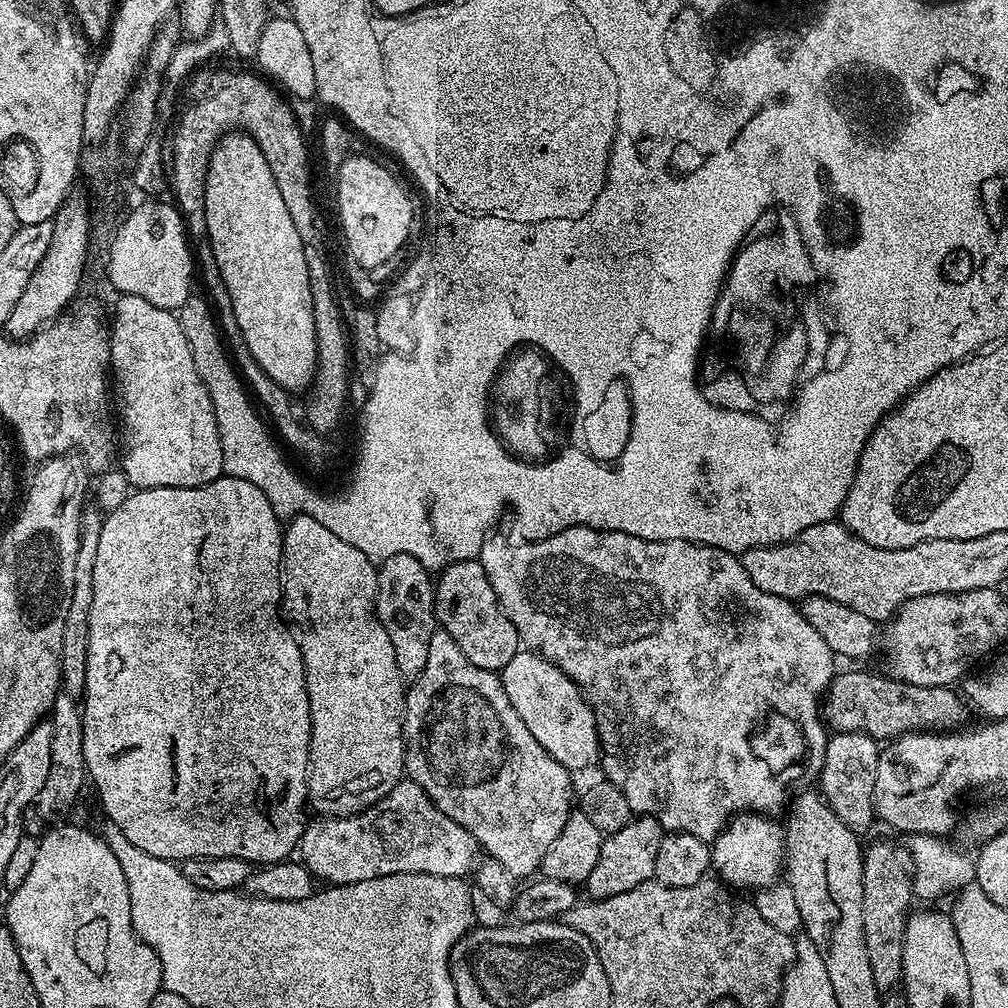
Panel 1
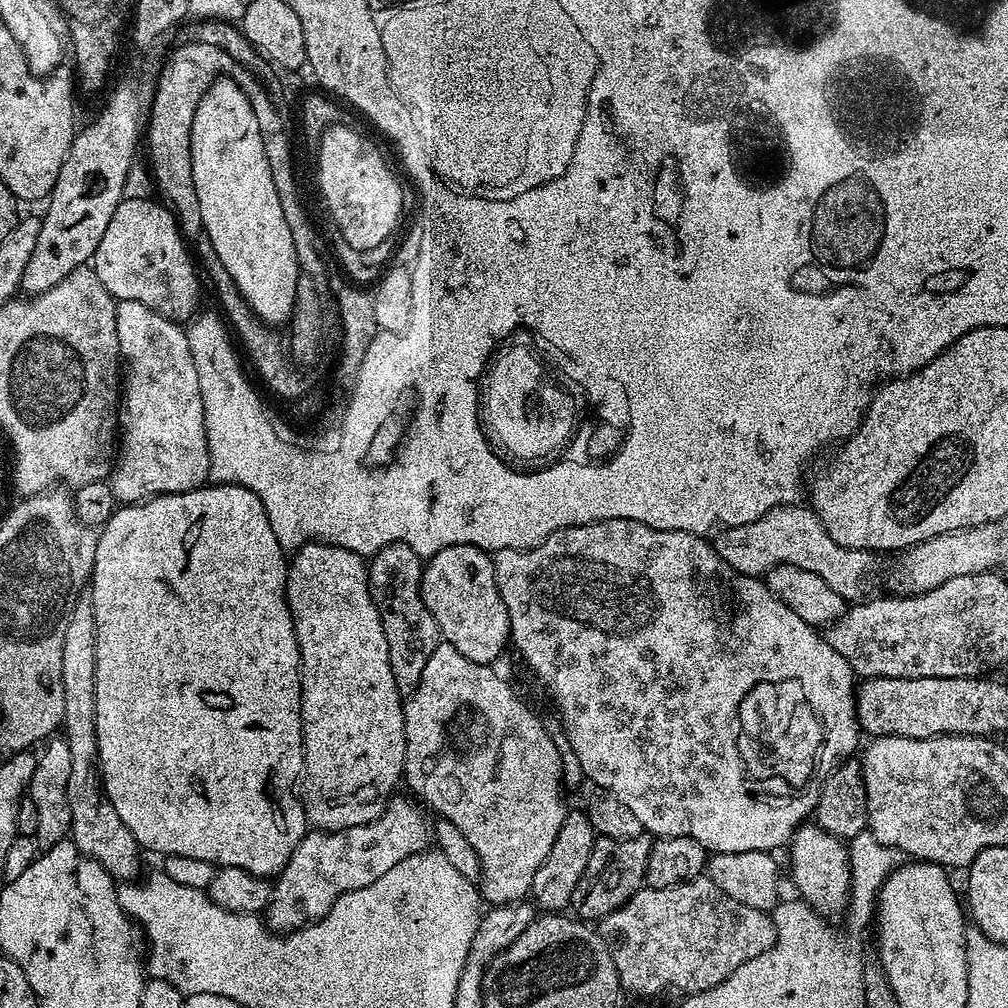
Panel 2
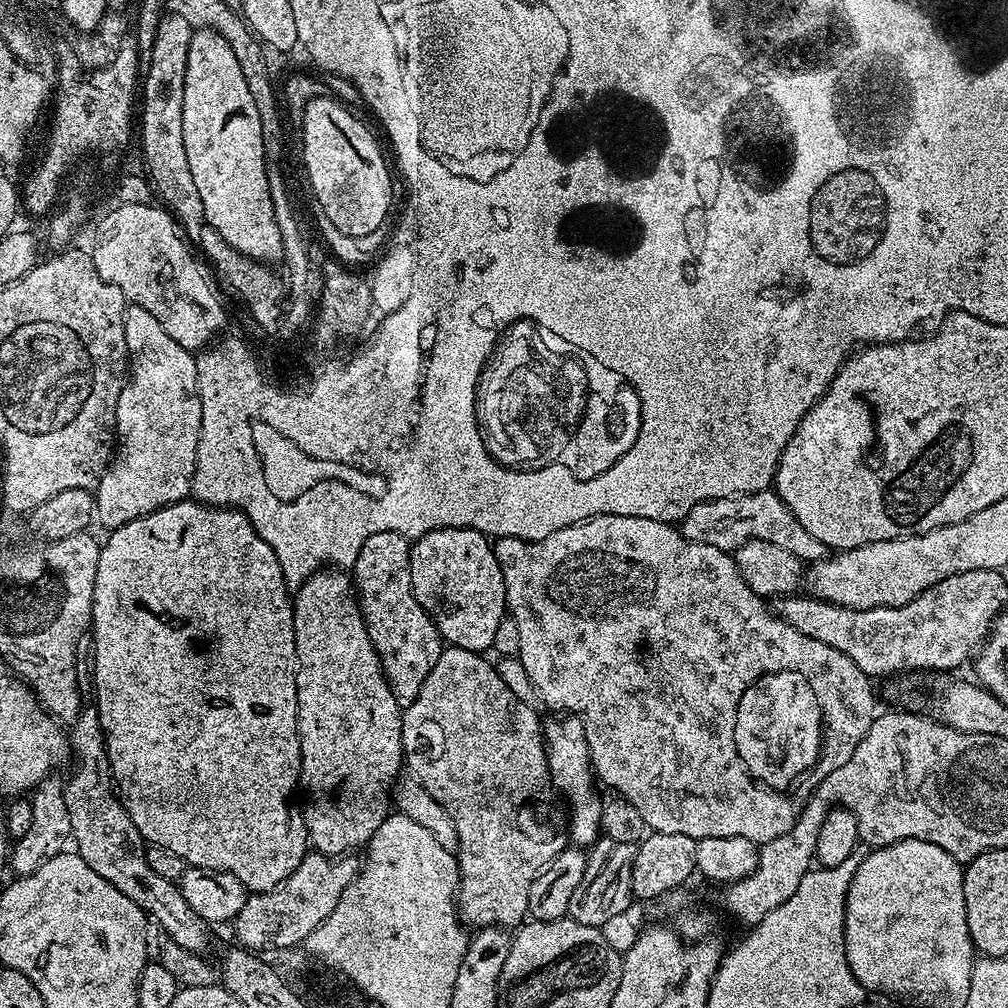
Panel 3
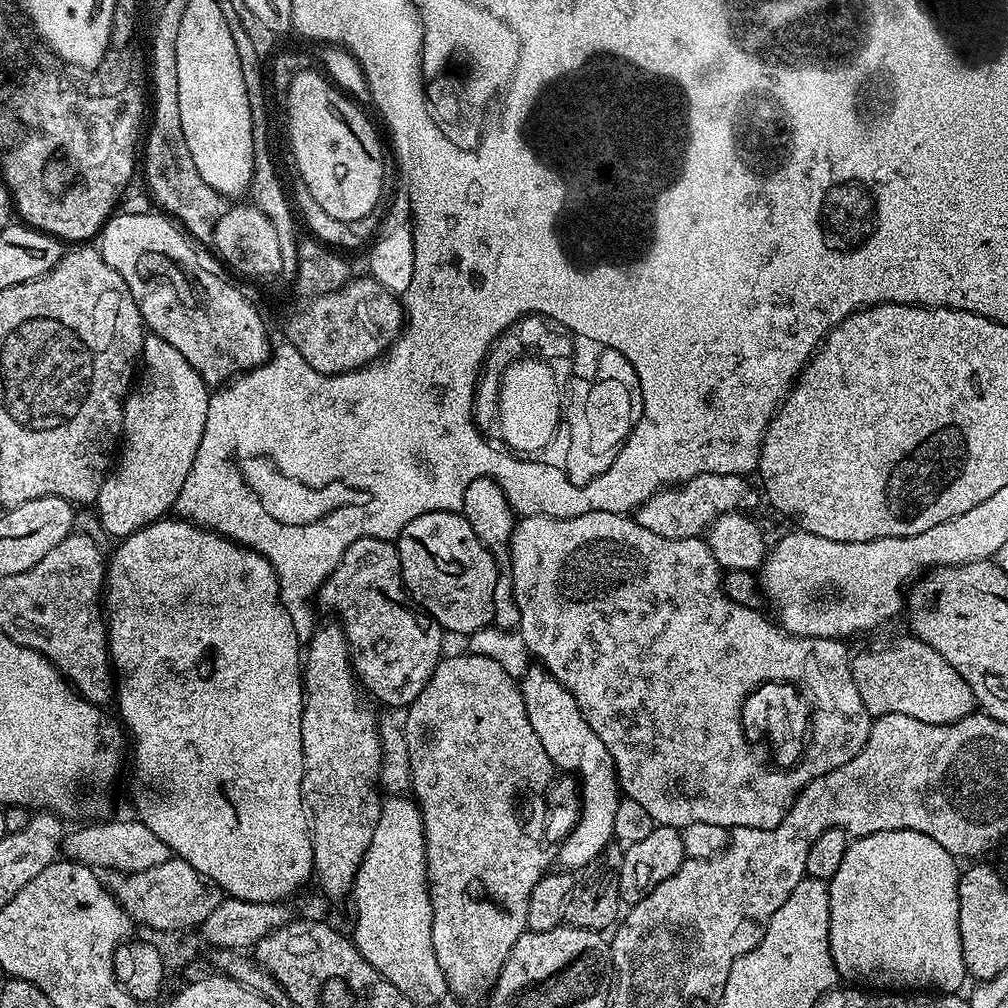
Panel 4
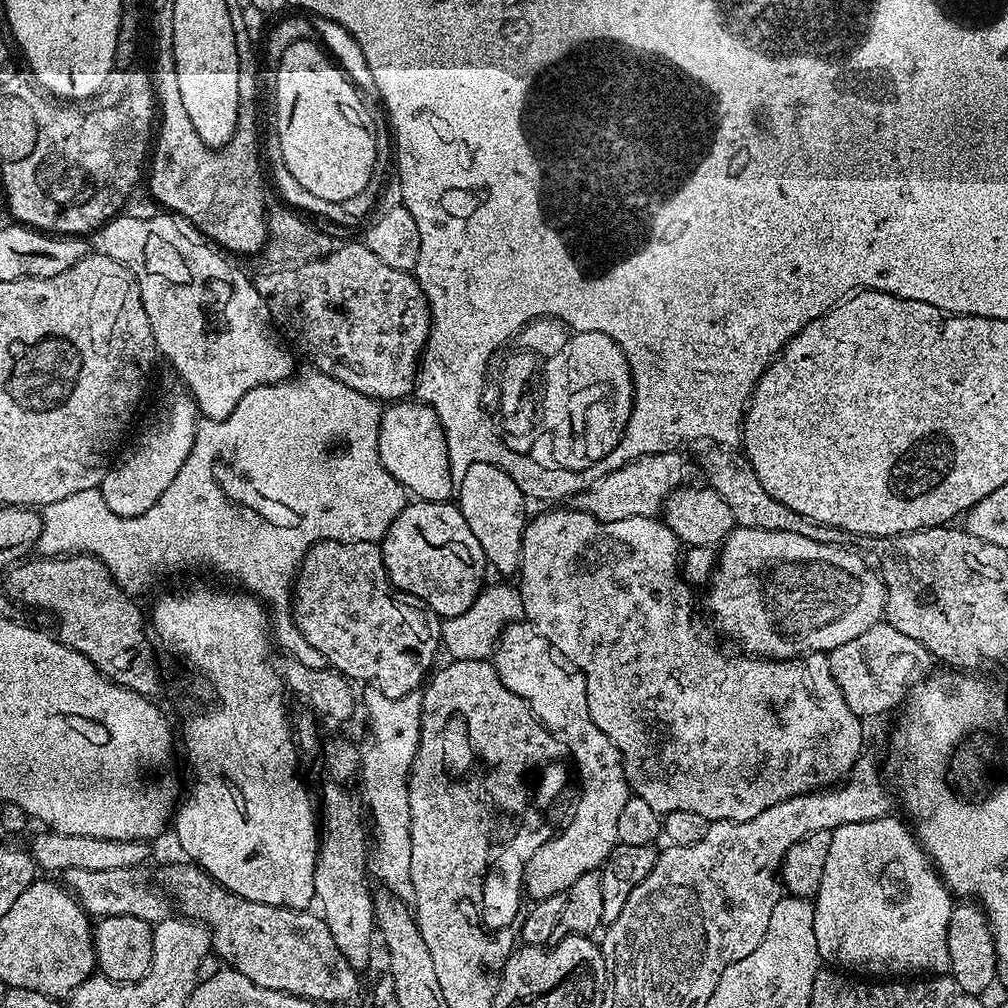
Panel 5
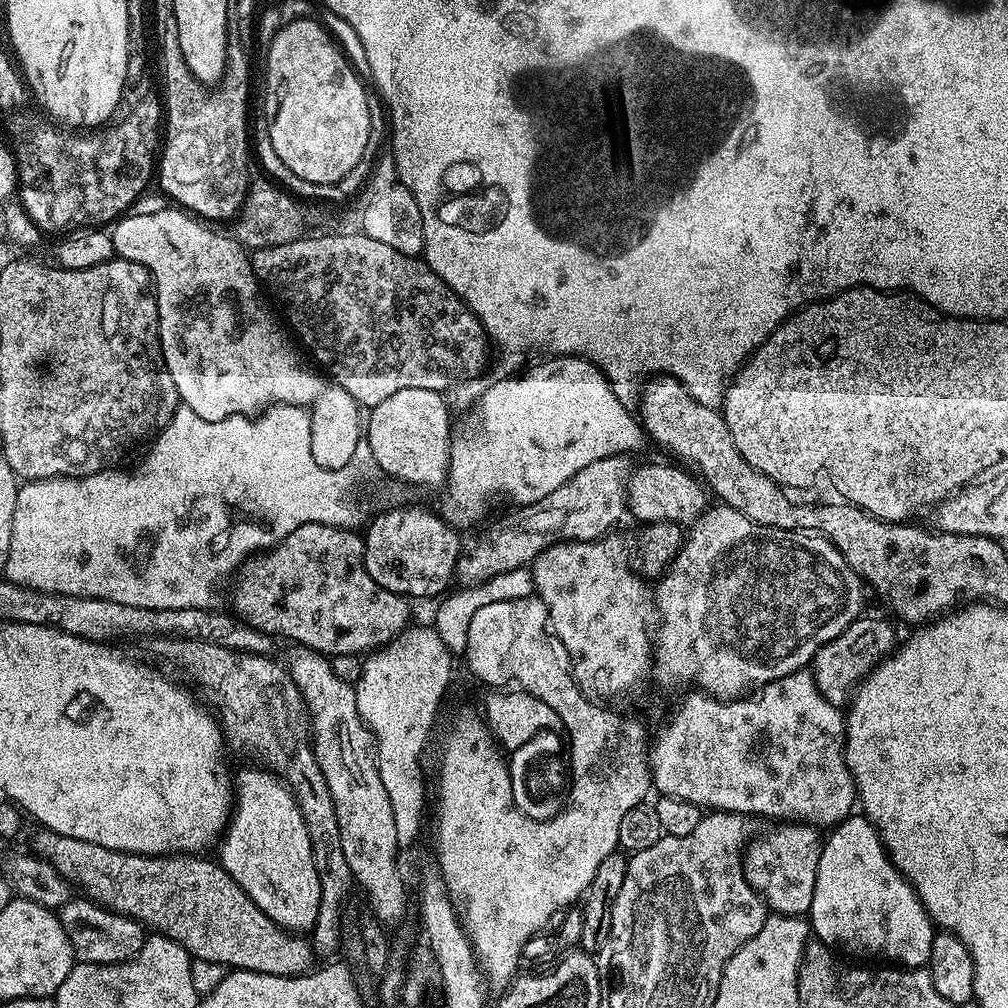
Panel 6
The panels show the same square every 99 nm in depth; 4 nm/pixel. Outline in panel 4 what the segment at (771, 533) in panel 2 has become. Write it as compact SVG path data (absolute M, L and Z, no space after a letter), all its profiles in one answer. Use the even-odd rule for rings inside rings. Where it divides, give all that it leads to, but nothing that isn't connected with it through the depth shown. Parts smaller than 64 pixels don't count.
M697 474L693 480L687 480L684 484L677 484L667 488L660 489L654 493L646 503L635 509L634 519L646 526L646 530L658 534L662 538L670 538L671 540L685 540L686 538L701 537L711 528L712 523L724 512L734 512L741 508L744 510L752 510L748 508L756 508L762 504L762 496L759 491L756 492L748 485L749 481L743 476L735 476L734 474Z

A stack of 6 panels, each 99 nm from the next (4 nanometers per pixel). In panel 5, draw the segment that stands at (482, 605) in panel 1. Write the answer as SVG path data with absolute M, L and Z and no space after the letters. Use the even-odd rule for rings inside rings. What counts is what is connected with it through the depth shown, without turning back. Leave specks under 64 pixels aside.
M413 499L390 522L390 530L379 546L386 574L396 591L406 593L437 617L467 612L486 584L484 568L489 567L488 560L455 503Z

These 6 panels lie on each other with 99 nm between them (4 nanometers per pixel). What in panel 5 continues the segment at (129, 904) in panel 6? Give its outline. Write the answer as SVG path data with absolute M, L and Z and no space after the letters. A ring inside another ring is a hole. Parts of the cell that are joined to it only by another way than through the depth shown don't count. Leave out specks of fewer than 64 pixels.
M183 863L170 865L161 876L158 876L159 883L168 893L171 903L175 907L177 904L181 908L179 911L187 919L195 920L211 931L212 952L227 967L233 968L238 974L246 974L246 978L250 978L254 986L315 1000L320 1006L348 1004L351 1000L359 998L361 973L353 970L350 962L342 958L342 950L338 950L334 937L326 927L326 922L315 911L279 908L278 906L266 906L262 902L250 902L246 898L227 892L217 880L207 876L197 864Z

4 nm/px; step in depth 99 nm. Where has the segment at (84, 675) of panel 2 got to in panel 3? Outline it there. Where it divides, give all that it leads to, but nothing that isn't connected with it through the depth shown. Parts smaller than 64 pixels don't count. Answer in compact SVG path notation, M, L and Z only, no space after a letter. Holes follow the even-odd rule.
M81 707L79 719L70 724L70 752L76 756L76 765L72 768L72 777L67 777L64 785L66 811L70 813L70 837L74 851L114 890L126 894L130 902L137 904L168 935L171 943L182 946L182 950L193 956L207 957L208 947L212 944L210 927L200 915L192 909L190 902L182 898L179 887L173 881L154 874L148 865L146 841L138 834L130 814L122 806L120 797L112 782L112 764L108 761L108 751L104 745L104 727L100 725L100 715L95 707Z

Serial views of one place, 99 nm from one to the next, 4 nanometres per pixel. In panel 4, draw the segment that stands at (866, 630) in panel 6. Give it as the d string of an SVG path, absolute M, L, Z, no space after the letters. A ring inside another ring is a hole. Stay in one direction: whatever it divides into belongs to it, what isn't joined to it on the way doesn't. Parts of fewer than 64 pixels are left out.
M915 638L888 644L885 648L872 648L851 657L852 678L866 710L874 718L886 714L906 714L927 724L953 724L964 716L973 715L977 707L970 686L926 642Z

